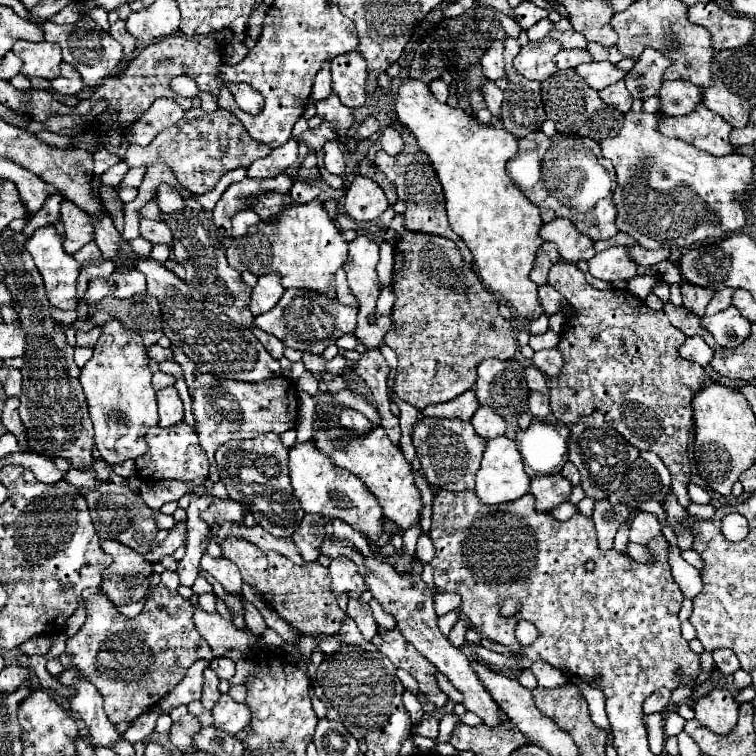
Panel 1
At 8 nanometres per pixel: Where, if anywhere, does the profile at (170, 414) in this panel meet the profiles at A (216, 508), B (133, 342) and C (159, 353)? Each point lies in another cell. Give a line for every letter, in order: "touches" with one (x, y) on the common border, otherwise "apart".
A: apart
B: touches (157, 407)
C: apart

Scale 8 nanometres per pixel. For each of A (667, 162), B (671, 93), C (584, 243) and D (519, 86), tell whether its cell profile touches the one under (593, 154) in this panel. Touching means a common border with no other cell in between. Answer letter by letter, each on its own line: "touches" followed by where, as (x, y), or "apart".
A: touches (615, 184)
B: apart
C: touches (574, 225)
D: touches (529, 133)

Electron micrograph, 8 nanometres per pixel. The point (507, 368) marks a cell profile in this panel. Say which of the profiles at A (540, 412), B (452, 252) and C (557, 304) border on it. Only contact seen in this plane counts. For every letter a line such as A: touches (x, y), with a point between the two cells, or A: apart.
A: touches (527, 401)
B: touches (483, 360)
C: apart

